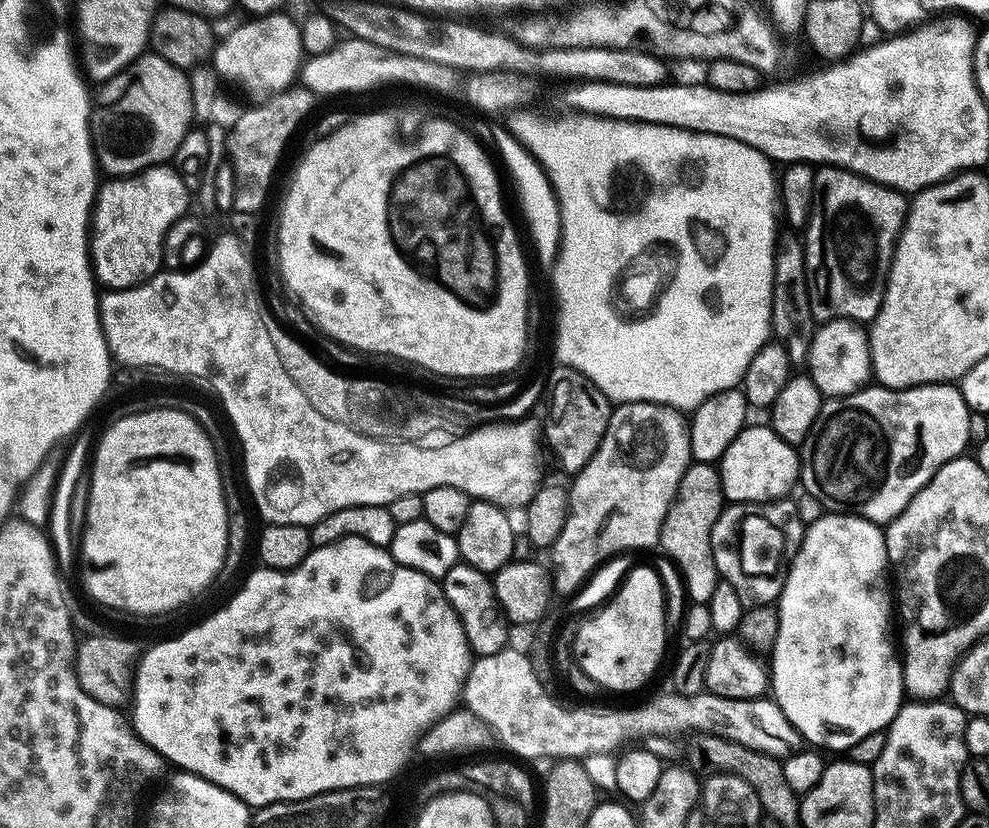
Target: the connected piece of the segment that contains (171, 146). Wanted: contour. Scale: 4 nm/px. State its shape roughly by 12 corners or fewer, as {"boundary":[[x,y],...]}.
{"boundary":[[145,54],[88,109],[99,171],[167,165],[194,124],[185,69]]}

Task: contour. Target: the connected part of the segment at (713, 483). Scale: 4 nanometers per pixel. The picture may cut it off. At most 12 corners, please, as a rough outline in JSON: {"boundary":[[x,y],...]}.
{"boundary":[[716,464],[682,474],[660,527],[688,600],[718,579],[712,531],[726,501]]}

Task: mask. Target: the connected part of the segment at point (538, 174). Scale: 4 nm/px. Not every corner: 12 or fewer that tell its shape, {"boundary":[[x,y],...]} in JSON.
{"boundary":[[505,125],[492,138],[514,180],[538,262],[559,252],[560,207],[544,168]]}

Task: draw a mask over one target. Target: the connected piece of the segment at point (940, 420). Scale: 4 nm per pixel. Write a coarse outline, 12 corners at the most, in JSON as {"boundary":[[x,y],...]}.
{"boundary":[[951,383],[825,399],[807,495],[887,525],[965,455]]}

